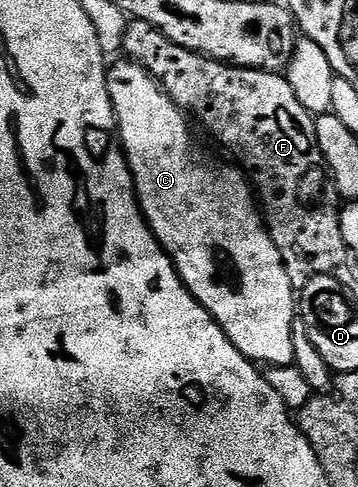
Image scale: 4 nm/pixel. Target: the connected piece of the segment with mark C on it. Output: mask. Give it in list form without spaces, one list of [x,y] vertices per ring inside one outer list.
[[[130,59],[119,60],[123,61],[117,62],[116,65],[112,64],[107,70],[107,86],[109,87],[111,102],[115,108],[115,123],[119,143],[123,146],[123,154],[127,157],[127,165],[131,168],[131,178],[135,180],[135,193],[139,196],[139,205],[143,208],[143,216],[146,217],[148,225],[155,232],[158,241],[163,244],[164,251],[171,257],[176,271],[179,272],[179,278],[186,285],[192,297],[196,297],[201,303],[201,307],[205,307],[205,311],[209,311],[209,315],[223,328],[225,335],[233,343],[233,347],[237,347],[237,351],[241,351],[241,355],[245,355],[250,361],[256,363],[264,361],[264,366],[267,367],[292,364],[295,359],[295,352],[293,351],[291,326],[297,321],[297,290],[292,287],[289,275],[285,271],[283,256],[277,251],[271,233],[267,230],[265,218],[257,204],[257,194],[247,174],[243,172],[242,168],[236,167],[234,164],[231,164],[232,166],[218,165],[215,161],[206,161],[199,154],[199,149],[195,146],[194,139],[191,138],[191,129],[187,126],[188,114],[176,105],[172,97],[163,90],[163,86],[147,70]]]

